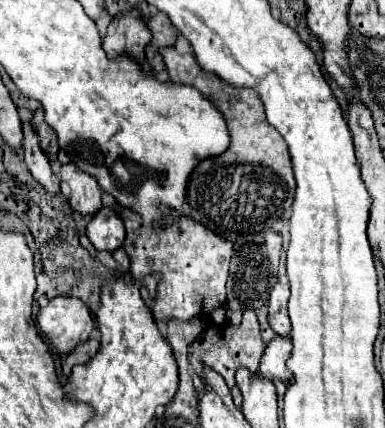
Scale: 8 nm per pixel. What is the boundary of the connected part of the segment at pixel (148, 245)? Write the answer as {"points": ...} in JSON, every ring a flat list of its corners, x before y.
{"points":[[119,209,119,213,127,227,127,239,123,247,131,257,129,273,135,279,145,277,145,273,163,273,163,279,157,287,157,299,151,305,157,323,167,323,171,317,189,321,197,313,209,315,213,307,225,305,231,241,215,235,201,223,195,223,187,217,181,217,179,223,171,225,169,229,157,229,143,225,143,219,129,209]]}

